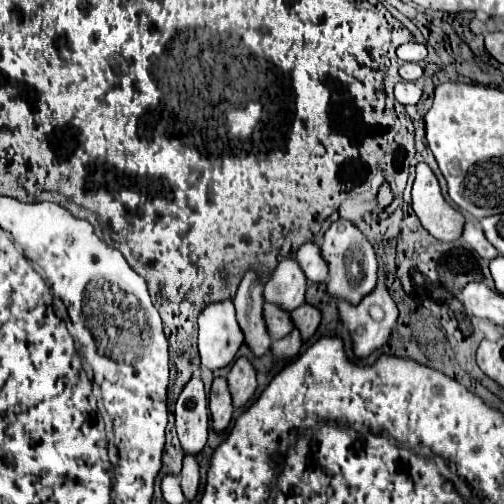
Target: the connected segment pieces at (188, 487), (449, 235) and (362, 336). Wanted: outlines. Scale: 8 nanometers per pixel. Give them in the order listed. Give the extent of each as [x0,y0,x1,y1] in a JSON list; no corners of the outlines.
[[180,456,198,500],[412,162,464,242],[338,274,398,356]]

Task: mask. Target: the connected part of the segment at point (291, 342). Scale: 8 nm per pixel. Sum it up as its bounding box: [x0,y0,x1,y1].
[272,330,304,358]

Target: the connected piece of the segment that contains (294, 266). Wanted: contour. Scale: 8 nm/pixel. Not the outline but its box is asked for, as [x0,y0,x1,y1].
[264,258,306,310]

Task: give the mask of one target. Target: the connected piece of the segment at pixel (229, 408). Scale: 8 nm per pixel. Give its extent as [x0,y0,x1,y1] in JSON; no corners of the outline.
[208,376,234,432]

